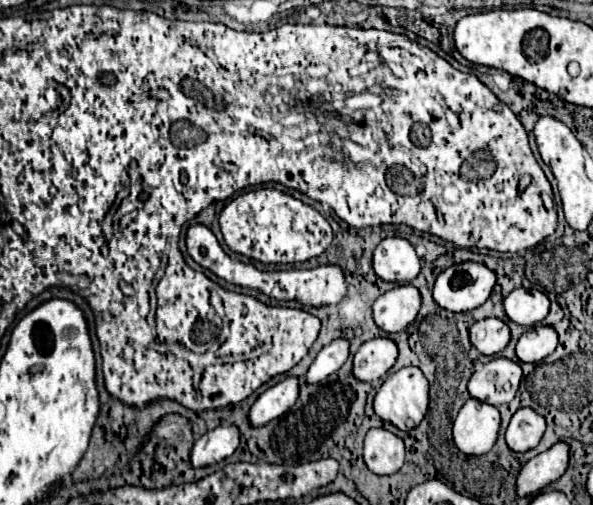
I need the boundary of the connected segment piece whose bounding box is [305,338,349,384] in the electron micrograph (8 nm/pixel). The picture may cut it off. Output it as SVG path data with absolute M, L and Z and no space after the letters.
M345 338L333 340L329 346L325 346L317 354L317 358L311 364L305 380L311 384L325 380L329 374L337 372L337 368L341 368L341 364L345 364L347 358L349 358L349 340L345 340Z

